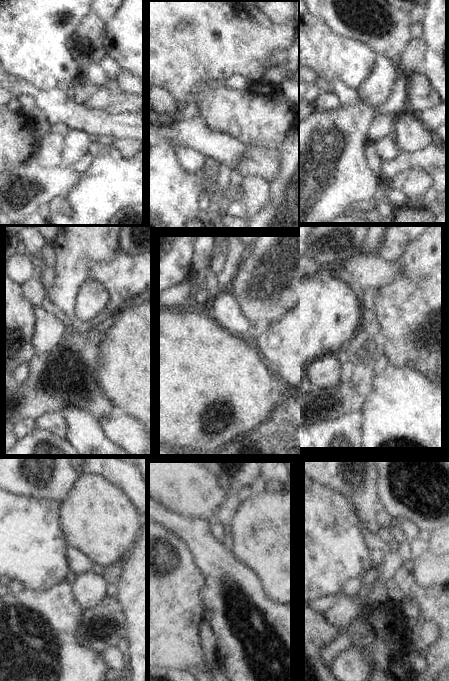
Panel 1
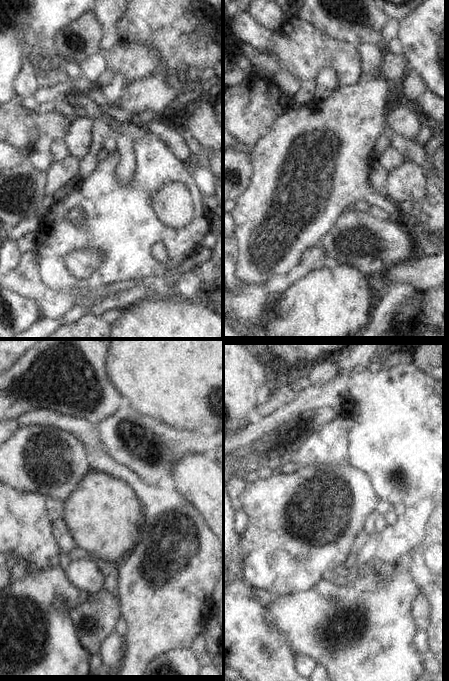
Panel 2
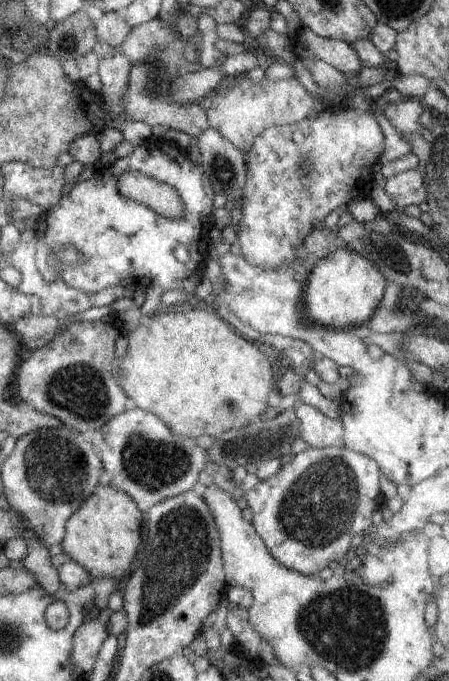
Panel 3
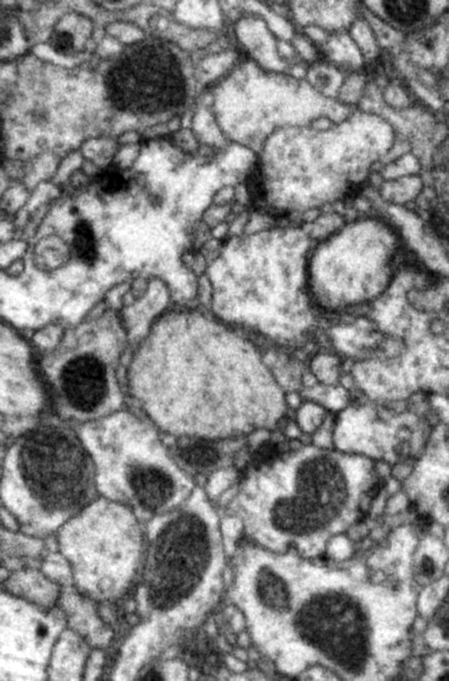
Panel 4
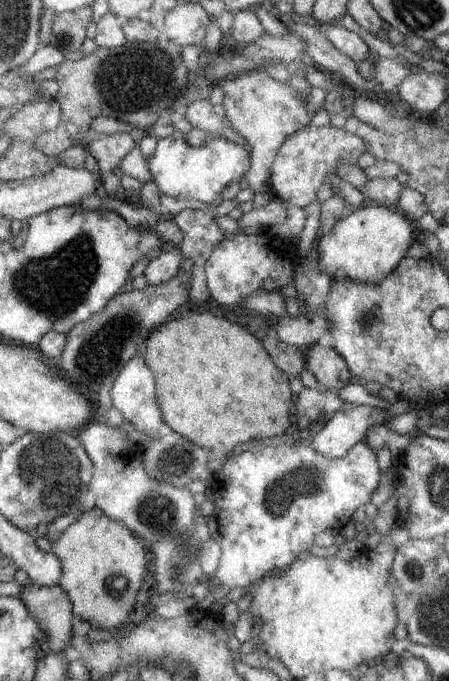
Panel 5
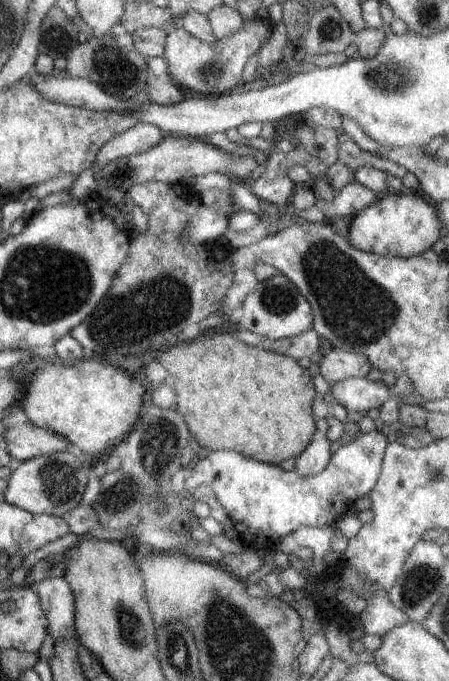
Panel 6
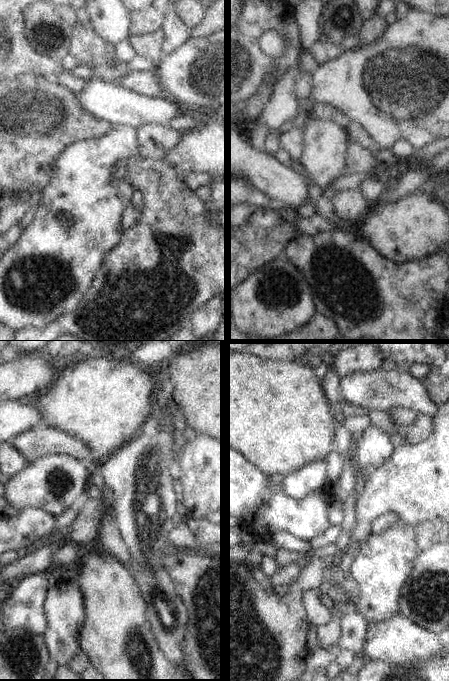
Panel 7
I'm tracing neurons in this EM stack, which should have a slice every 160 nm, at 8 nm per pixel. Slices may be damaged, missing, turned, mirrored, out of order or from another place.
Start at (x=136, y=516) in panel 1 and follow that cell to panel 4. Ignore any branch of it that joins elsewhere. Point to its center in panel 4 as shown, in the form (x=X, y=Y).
(x=103, y=542)

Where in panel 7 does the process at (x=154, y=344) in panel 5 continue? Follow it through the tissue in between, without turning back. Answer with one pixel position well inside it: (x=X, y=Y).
(x=275, y=412)

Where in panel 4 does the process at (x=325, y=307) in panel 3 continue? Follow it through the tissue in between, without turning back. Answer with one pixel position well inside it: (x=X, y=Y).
(x=353, y=267)

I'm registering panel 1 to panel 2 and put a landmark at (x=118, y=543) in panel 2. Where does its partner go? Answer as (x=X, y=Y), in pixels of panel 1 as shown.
(x=116, y=554)

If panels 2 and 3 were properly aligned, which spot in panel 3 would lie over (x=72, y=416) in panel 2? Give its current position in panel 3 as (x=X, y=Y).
(x=75, y=423)

